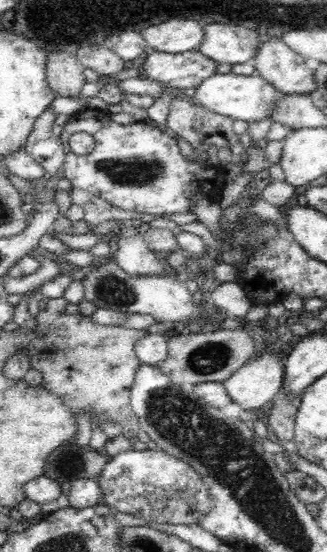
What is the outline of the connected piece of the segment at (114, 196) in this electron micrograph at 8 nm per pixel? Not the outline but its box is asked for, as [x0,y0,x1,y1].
[59,108,225,218]

